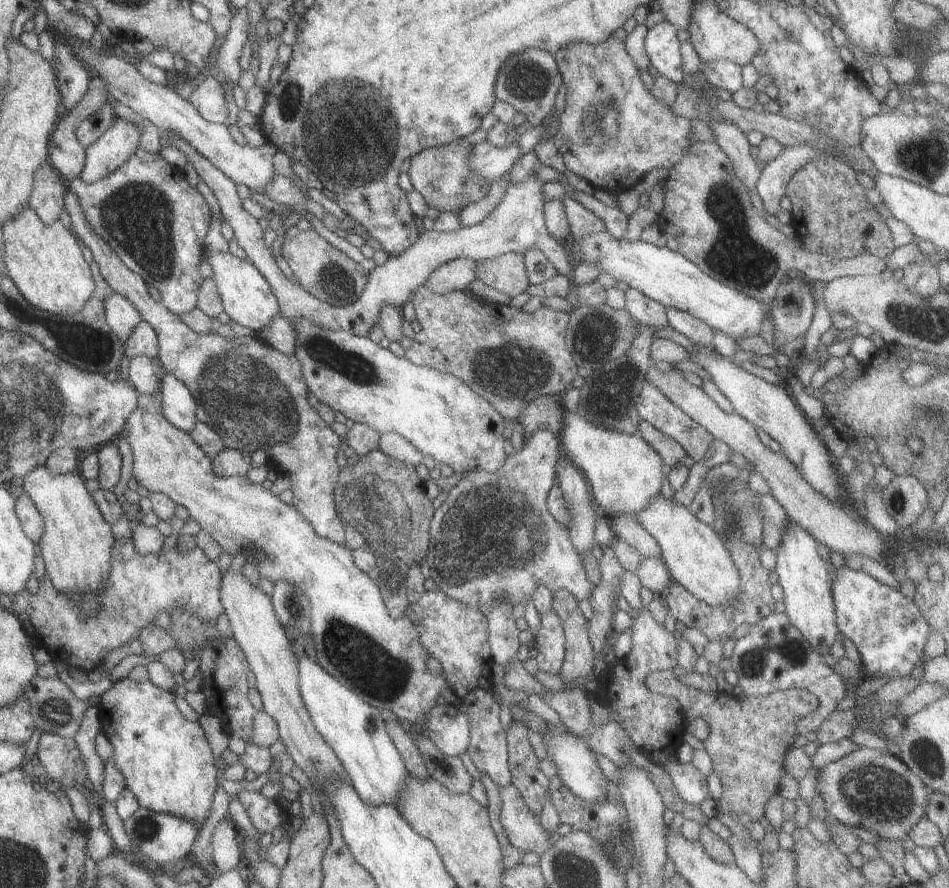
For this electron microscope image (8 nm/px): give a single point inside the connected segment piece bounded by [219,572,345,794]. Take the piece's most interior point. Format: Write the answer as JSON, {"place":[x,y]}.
{"place":[255,627]}

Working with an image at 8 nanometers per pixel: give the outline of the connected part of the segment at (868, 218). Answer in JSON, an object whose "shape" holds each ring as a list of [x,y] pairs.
{"shape":[[[833,156],[811,160],[803,168],[799,168],[791,176],[789,184],[785,186],[785,196],[795,206],[795,212],[791,212],[791,226],[795,230],[795,236],[801,240],[803,250],[807,250],[811,254],[829,256],[833,260],[847,260],[847,258],[871,254],[871,256],[877,256],[877,258],[885,260],[895,250],[891,230],[885,226],[883,218],[875,212],[873,204],[865,200],[865,188],[861,188],[857,184],[853,168],[849,164],[839,162]]]}

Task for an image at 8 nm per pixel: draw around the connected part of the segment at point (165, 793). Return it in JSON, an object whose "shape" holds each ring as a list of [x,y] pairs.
{"shape":[[[127,676],[117,680],[99,700],[97,710],[99,710],[99,724],[101,724],[101,734],[109,740],[113,748],[113,764],[119,768],[119,772],[125,778],[125,788],[135,796],[139,802],[139,808],[147,808],[159,814],[173,814],[181,816],[187,820],[193,820],[195,824],[203,824],[209,808],[213,794],[217,790],[217,760],[211,754],[209,742],[205,738],[205,732],[199,722],[189,722],[185,720],[175,704],[173,704],[175,694],[167,692],[159,686],[153,686],[149,680],[147,682],[133,682]]]}

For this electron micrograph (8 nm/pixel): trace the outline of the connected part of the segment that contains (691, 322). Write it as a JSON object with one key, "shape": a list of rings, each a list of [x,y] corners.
{"shape":[[[665,308],[665,316],[667,316],[667,324],[679,334],[687,336],[691,344],[705,344],[705,346],[711,344],[713,328],[709,328],[703,320],[697,320],[689,312],[677,308]]]}

